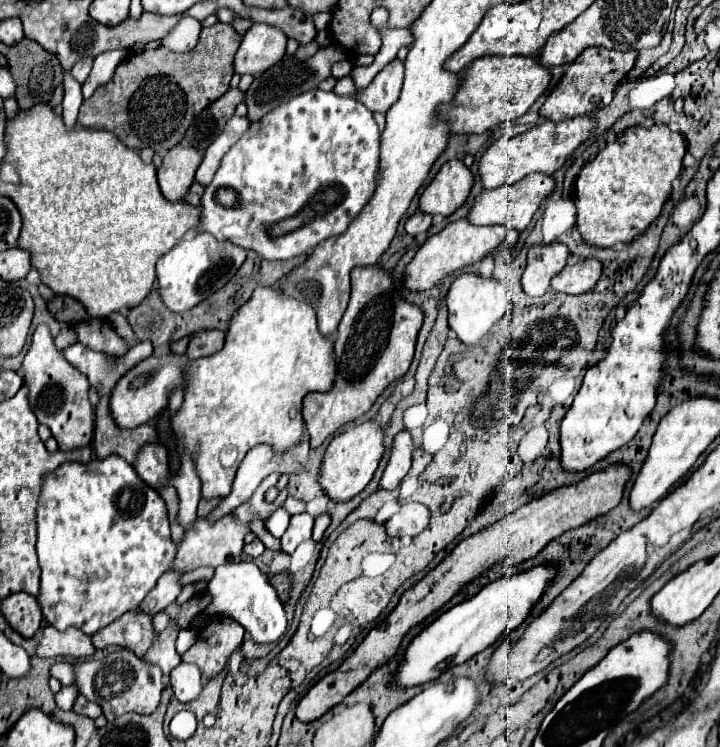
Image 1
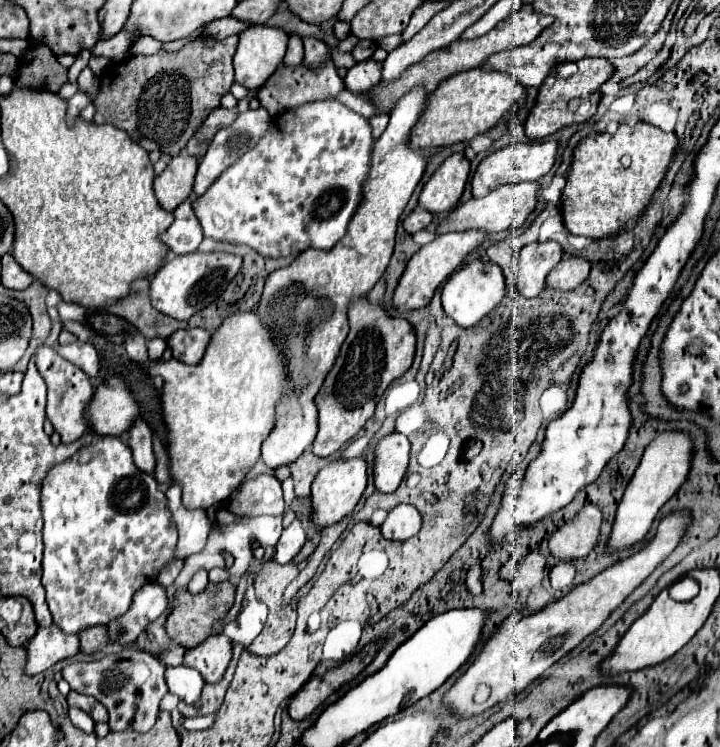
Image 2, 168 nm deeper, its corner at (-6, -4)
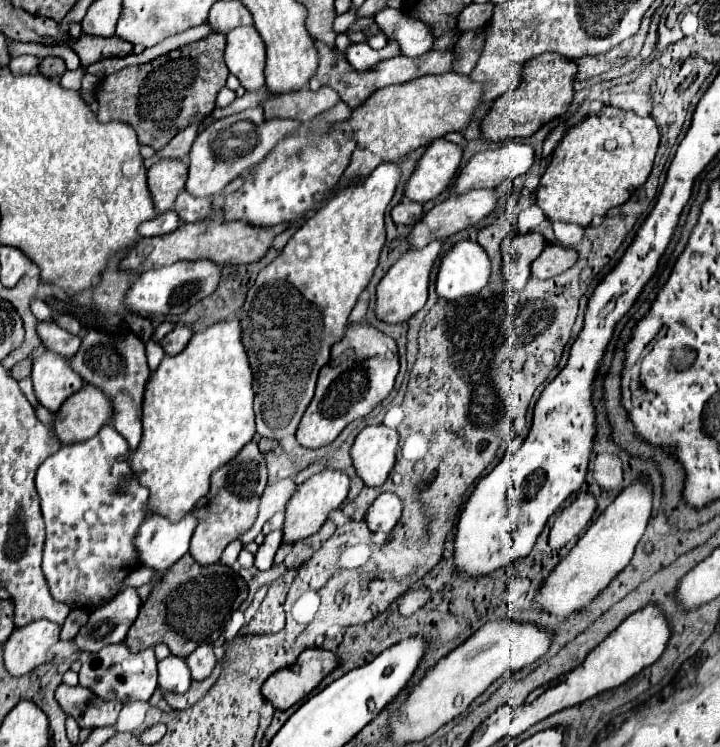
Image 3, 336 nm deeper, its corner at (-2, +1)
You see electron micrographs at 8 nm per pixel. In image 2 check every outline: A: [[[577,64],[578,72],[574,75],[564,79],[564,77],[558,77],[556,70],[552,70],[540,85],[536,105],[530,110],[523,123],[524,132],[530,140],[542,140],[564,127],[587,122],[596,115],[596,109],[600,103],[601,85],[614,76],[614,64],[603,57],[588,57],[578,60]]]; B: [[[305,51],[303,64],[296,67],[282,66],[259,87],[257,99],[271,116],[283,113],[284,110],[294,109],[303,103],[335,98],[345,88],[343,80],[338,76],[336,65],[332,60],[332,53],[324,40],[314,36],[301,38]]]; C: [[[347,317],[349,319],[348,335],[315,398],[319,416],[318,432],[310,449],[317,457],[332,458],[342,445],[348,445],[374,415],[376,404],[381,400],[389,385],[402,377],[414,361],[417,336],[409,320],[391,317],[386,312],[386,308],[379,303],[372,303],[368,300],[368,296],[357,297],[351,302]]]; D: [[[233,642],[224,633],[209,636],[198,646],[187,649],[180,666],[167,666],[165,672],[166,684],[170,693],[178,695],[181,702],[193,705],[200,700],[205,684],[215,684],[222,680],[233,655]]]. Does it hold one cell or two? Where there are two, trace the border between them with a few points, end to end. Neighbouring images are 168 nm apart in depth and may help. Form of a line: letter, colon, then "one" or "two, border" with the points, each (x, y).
A: one
B: two, border (329, 50), (324, 60), (319, 64), (315, 66), (303, 64)
C: one
D: two, border (182, 664), (196, 669), (205, 683)

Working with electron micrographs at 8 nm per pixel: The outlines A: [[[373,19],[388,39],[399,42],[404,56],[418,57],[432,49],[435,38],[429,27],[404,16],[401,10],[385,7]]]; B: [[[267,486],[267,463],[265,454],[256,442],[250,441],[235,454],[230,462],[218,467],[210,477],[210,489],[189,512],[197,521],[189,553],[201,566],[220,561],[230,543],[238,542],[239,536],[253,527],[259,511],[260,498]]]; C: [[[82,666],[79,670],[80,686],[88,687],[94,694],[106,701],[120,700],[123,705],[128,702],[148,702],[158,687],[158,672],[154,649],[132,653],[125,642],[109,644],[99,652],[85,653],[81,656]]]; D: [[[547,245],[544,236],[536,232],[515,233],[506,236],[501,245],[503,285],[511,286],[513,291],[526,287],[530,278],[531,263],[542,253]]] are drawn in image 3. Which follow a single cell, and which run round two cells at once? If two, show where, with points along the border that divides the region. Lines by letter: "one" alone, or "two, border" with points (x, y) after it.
A: one
B: one
C: one
D: one

